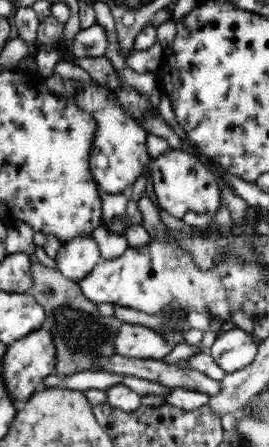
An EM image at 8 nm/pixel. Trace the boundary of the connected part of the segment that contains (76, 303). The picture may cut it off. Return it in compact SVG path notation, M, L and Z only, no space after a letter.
M31 262L31 288L27 291L44 309L46 319L44 324L50 332L54 348L56 349L56 366L57 375L66 375L74 372L81 372L92 368L92 362L99 357L111 356L112 340L114 334L118 331L118 326L123 323L115 317L103 317L97 312L97 306L92 302L85 300L79 287L67 276L63 275L54 265L43 266L38 262Z

